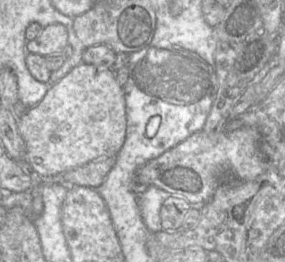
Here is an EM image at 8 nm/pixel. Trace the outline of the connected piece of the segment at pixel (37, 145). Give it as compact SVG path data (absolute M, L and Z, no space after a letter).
M80 63L64 77L50 84L43 99L26 113L17 123L25 143L25 164L36 177L61 176L65 171L90 161L115 157L126 138L126 105L124 89L110 69Z

